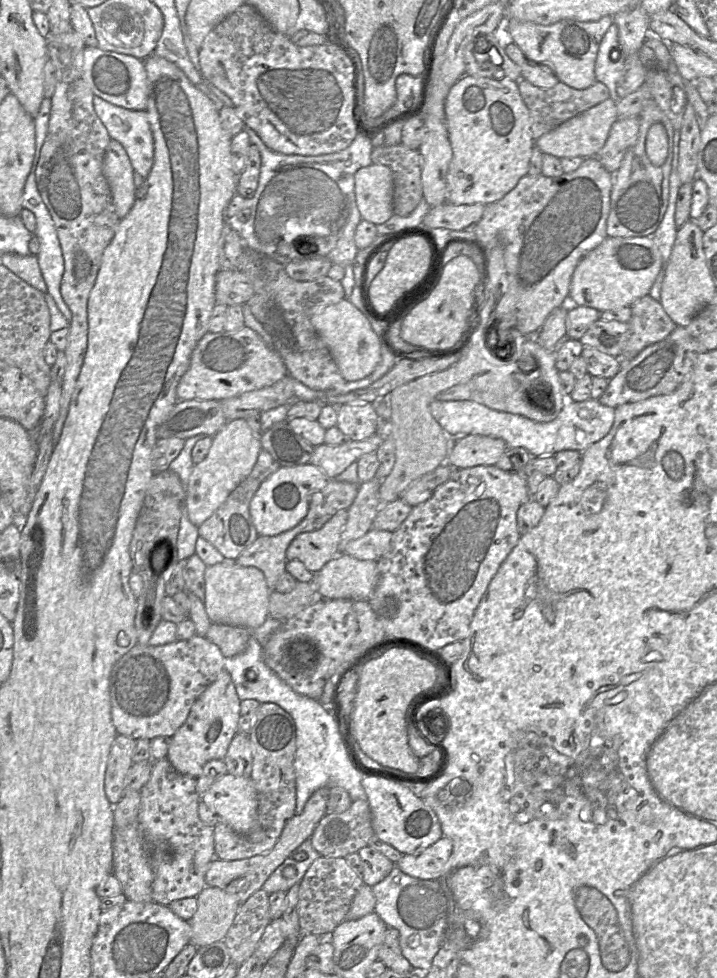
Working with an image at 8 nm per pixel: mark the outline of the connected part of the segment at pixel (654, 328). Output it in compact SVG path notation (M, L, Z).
M649 294L637 299L630 307L630 338L619 358L621 366L645 347L665 339L677 327L661 302Z

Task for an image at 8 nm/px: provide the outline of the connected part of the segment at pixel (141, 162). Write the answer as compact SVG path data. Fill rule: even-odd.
M95 95L93 107L110 138L125 149L134 171L146 178L154 163L154 140L146 111L128 110Z

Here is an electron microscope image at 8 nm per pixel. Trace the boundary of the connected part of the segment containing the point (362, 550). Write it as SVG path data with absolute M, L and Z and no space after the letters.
M371 529L363 537L341 547L341 553L359 560L378 561L390 547L393 532Z

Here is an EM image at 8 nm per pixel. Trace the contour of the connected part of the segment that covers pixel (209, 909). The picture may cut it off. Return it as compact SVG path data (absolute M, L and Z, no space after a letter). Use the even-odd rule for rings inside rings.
M205 887L197 898L197 911L190 923L190 942L204 947L224 940L240 902L217 887Z

